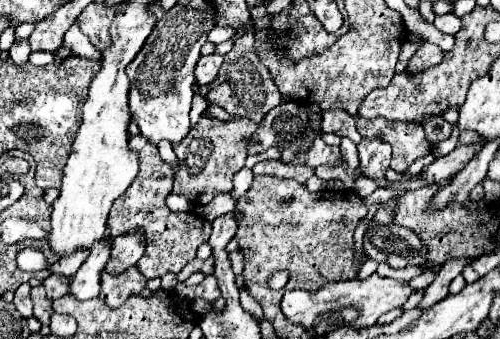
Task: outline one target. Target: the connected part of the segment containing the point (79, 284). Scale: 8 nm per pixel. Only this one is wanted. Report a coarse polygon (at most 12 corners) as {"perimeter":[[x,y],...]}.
{"perimeter":[[113,237],[99,239],[71,279],[77,299],[101,291],[99,275],[109,261]]}

